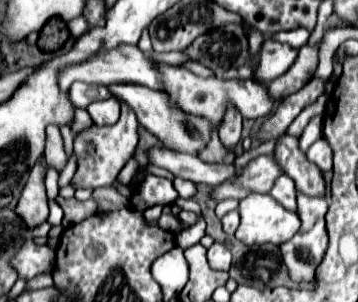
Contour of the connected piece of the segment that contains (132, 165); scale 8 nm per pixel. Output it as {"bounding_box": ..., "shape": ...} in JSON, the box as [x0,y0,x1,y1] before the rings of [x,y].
{"bounding_box":[118,158,138,186],"shape":[[[130,158],[130,160],[126,162],[126,166],[120,170],[118,180],[120,180],[124,186],[128,186],[130,178],[132,178],[136,172],[138,172],[138,160],[136,160],[136,158]]]}

